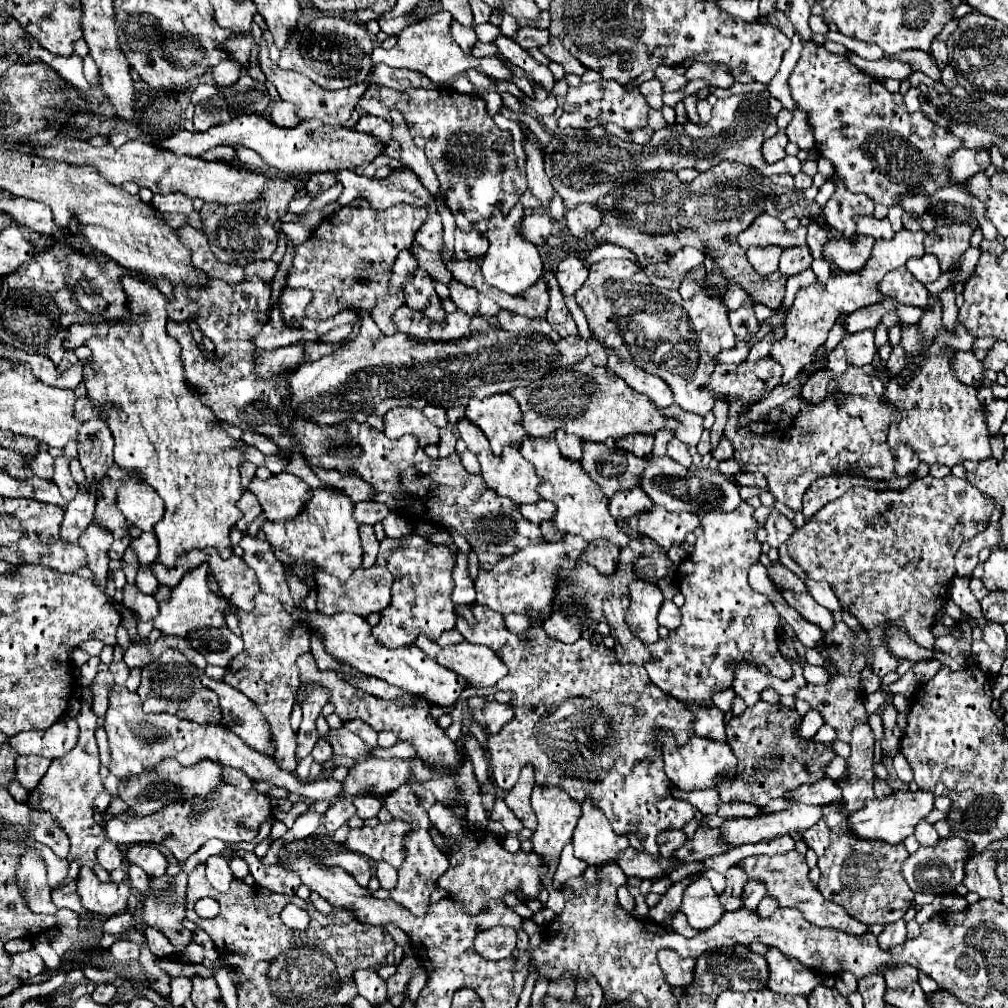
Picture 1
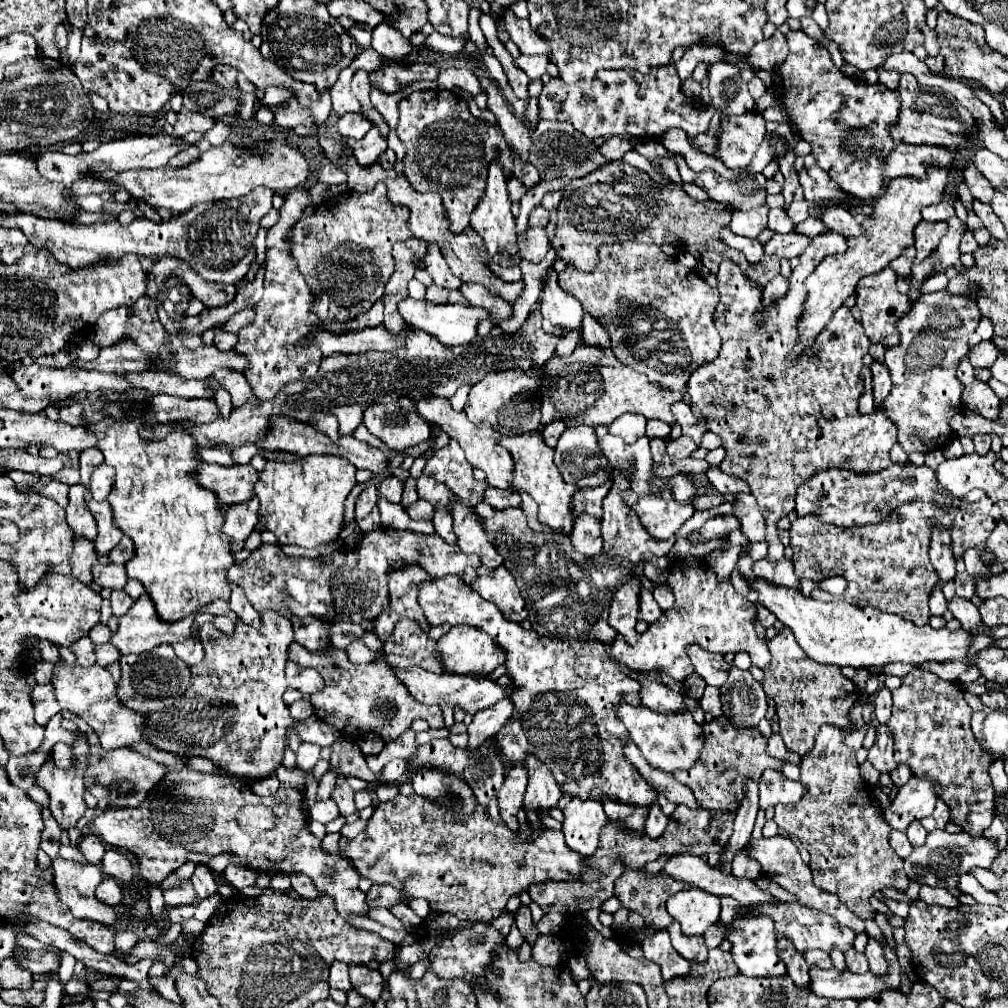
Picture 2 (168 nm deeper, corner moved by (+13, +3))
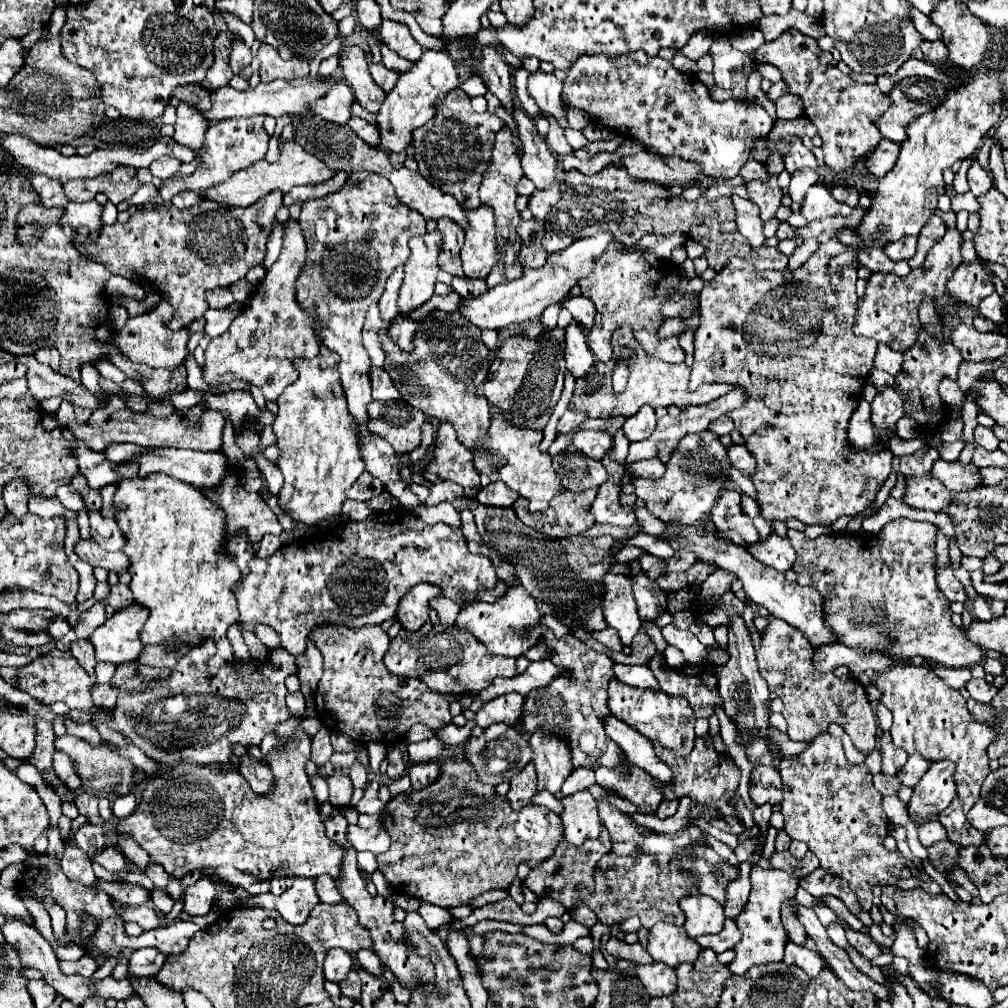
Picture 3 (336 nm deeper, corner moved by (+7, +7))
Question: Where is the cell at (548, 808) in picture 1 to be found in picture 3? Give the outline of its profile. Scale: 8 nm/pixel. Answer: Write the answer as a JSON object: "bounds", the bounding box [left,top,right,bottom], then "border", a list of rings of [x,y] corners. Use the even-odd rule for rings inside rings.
{"bounds":[529,732,573,792],"border":[[[535,732],[529,740],[529,746],[533,750],[533,764],[537,768],[537,792],[559,792],[565,778],[573,772],[571,752],[567,744],[561,738]]]}

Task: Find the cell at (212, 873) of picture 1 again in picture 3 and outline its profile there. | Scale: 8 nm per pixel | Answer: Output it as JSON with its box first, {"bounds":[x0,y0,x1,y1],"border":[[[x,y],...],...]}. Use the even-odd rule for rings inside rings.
{"bounds":[185,876,217,916],"border":[[[201,876],[193,886],[185,890],[185,910],[195,916],[203,916],[213,908],[213,900],[217,894],[215,880],[209,876]]]}

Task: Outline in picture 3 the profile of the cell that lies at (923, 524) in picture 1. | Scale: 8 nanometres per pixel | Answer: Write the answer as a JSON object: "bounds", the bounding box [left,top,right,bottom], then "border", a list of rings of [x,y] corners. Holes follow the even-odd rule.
{"bounds":[789,518,987,668],"border":[[[899,518],[879,534],[843,532],[819,538],[789,530],[789,540],[799,556],[793,568],[799,574],[797,582],[811,584],[827,596],[829,624],[839,628],[839,636],[847,636],[843,646],[873,644],[875,636],[889,634],[899,640],[889,650],[891,656],[923,656],[951,668],[973,668],[987,658],[949,622],[949,600],[935,584],[937,528],[933,524]]]}

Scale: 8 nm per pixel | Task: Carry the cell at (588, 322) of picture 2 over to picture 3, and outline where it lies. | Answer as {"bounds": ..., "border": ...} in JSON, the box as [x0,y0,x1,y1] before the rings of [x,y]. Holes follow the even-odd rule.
{"bounds":[563,296,597,330],"border":[[[577,296],[577,298],[565,300],[563,306],[565,306],[575,318],[581,320],[581,324],[583,324],[585,330],[591,330],[591,328],[593,328],[593,324],[595,324],[595,316],[597,316],[597,308],[595,308],[595,304],[593,304],[589,298],[585,298],[585,296]]]}

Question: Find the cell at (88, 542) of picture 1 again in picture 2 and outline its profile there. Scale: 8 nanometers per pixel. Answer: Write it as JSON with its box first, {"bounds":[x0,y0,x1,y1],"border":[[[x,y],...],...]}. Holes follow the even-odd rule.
{"bounds":[67,484,97,540],"border":[[[75,484],[69,488],[69,506],[67,506],[67,524],[77,536],[93,540],[97,536],[97,522],[85,506],[85,486]]]}

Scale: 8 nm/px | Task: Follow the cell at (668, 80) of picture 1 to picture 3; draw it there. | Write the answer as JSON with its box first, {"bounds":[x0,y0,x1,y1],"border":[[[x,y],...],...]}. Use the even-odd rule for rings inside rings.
{"bounds":[563,52,773,178],"border":[[[631,52],[631,56],[619,56],[615,60],[607,60],[605,56],[579,56],[577,62],[567,72],[563,82],[563,110],[579,108],[589,114],[597,124],[607,126],[619,136],[635,138],[643,142],[651,152],[661,156],[679,156],[689,162],[697,162],[703,166],[703,172],[711,178],[735,178],[743,164],[751,158],[751,150],[757,138],[763,138],[773,128],[773,118],[767,110],[751,100],[711,100],[707,88],[691,74],[683,74],[673,68],[671,62],[655,56],[649,58],[645,52]]]}

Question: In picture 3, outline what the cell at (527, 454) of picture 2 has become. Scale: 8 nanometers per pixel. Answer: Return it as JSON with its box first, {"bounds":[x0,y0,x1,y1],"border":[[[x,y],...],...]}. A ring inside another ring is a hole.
{"bounds":[475,416,565,512],"border":[[[501,416],[491,418],[491,428],[489,428],[489,438],[491,444],[475,450],[475,468],[479,474],[487,474],[493,482],[499,480],[519,492],[523,498],[529,500],[529,510],[531,512],[543,512],[549,508],[549,502],[559,496],[565,488],[559,482],[557,472],[553,470],[551,454],[541,452],[539,444],[543,440],[543,432],[539,430],[527,430],[527,428],[517,428],[507,424]]]}

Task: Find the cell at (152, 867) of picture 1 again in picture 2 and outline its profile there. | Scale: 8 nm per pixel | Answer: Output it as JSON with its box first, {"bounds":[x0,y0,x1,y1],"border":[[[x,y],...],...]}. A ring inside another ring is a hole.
{"bounds":[101,850,133,882],"border":[[[107,850],[101,860],[101,870],[105,876],[111,876],[119,882],[131,882],[133,880],[133,864],[129,858],[119,850]]]}

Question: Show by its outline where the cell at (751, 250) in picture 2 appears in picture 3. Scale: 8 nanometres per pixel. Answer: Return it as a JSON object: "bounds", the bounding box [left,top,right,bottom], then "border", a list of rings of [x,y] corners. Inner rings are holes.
{"bounds":[731,194,765,248],"border":[[[733,194],[731,198],[733,198],[733,204],[735,204],[739,234],[749,240],[751,248],[761,248],[763,242],[765,242],[765,236],[763,236],[763,230],[761,230],[763,224],[759,224],[759,216],[755,216],[755,206],[749,200],[739,198],[737,194]]]}

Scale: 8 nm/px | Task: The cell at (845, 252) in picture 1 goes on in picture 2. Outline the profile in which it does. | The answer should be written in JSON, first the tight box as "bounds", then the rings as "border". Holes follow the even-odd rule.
{"bounds":[687,232,897,560],"border":[[[827,232],[815,236],[809,248],[801,254],[801,264],[791,274],[789,290],[783,298],[779,298],[771,308],[763,308],[763,288],[753,284],[753,280],[745,278],[739,266],[731,260],[723,260],[717,272],[717,290],[719,290],[719,306],[713,314],[713,324],[719,330],[723,340],[719,356],[697,368],[687,382],[687,392],[691,396],[691,408],[697,416],[707,420],[707,428],[721,436],[723,448],[727,450],[727,458],[721,462],[721,470],[725,474],[737,476],[749,484],[751,494],[761,508],[767,524],[767,544],[769,554],[767,560],[781,560],[783,544],[777,538],[777,522],[783,516],[789,516],[795,510],[795,494],[801,486],[801,480],[815,476],[825,468],[845,468],[851,472],[879,472],[891,464],[889,450],[897,442],[897,428],[893,422],[881,414],[873,412],[871,416],[863,416],[857,410],[857,400],[863,392],[861,368],[863,356],[867,354],[871,342],[861,332],[859,322],[843,322],[843,328],[823,328],[819,340],[811,348],[805,348],[799,362],[789,360],[789,352],[793,352],[797,344],[797,320],[801,316],[801,304],[805,302],[803,280],[813,272],[813,268],[825,258],[833,254],[841,254],[847,250],[847,242],[837,232]]]}

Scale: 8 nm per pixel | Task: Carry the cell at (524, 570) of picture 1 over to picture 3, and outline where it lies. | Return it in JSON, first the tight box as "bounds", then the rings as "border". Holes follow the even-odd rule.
{"bounds":[477,580,509,602],"border":[[[497,580],[497,584],[493,588],[485,588],[483,584],[479,584],[479,590],[477,590],[477,600],[481,602],[497,602],[505,592],[509,590],[509,584],[503,582],[503,580]]]}

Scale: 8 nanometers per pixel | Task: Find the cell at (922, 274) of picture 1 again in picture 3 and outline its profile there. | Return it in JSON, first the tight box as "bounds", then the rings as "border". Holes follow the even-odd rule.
{"bounds":[883,236,917,260],"border":[[[905,236],[899,242],[891,242],[887,246],[887,250],[883,250],[891,260],[909,260],[915,254],[915,246],[917,246],[917,238],[913,236]]]}

